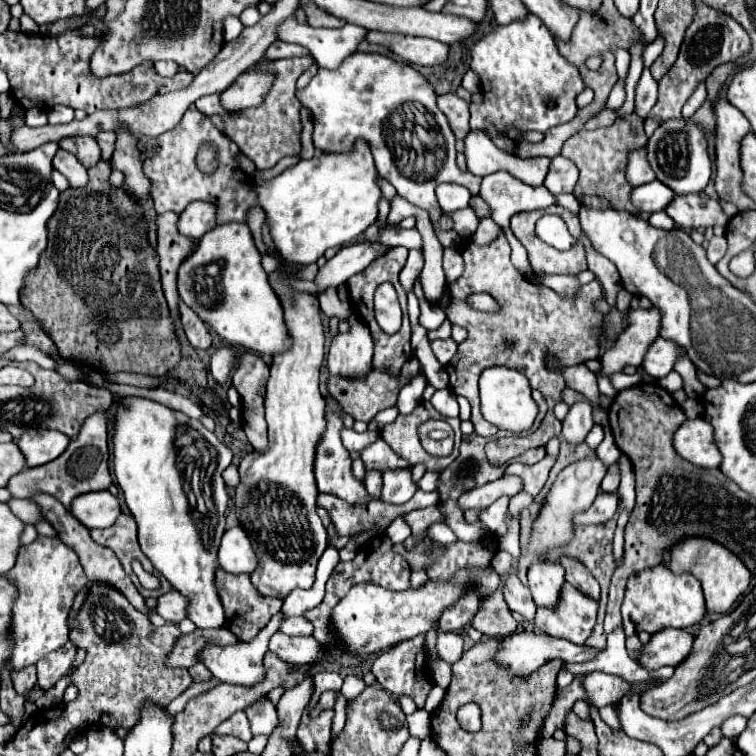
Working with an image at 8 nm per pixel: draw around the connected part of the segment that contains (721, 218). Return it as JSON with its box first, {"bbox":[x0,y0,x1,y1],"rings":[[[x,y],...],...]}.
{"bbox":[664,192,728,230],"rings":[[[704,192],[696,196],[676,196],[664,212],[676,222],[678,228],[684,230],[704,230],[714,224],[726,226],[728,222],[720,204],[716,200],[710,200]]]}

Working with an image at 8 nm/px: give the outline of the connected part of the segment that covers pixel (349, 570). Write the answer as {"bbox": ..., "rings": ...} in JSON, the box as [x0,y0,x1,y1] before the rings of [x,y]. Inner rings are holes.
{"bbox":[304,534,410,642],"rings":[[[380,534],[380,536],[372,538],[372,540],[368,540],[366,544],[362,544],[352,562],[338,562],[338,566],[334,568],[332,576],[326,582],[324,600],[316,608],[304,612],[304,618],[308,622],[312,622],[312,626],[314,626],[314,634],[312,636],[316,640],[320,640],[320,642],[332,640],[332,632],[328,632],[328,616],[330,616],[334,604],[338,602],[338,596],[344,596],[350,590],[350,586],[356,586],[356,584],[362,584],[362,582],[384,586],[384,588],[393,591],[404,591],[410,588],[410,566],[408,566],[408,562],[402,556],[392,552],[392,542],[390,542],[390,538],[386,534]]]}

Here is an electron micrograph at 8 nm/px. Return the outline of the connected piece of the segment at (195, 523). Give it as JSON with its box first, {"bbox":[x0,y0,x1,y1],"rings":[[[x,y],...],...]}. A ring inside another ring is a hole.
{"bbox":[114,398,232,628],"rings":[[[124,398],[122,406],[118,404],[116,410],[116,424],[114,424],[114,474],[118,480],[118,486],[124,492],[126,504],[138,524],[138,542],[142,552],[148,556],[152,566],[172,584],[176,592],[180,592],[186,600],[186,614],[188,618],[198,626],[198,628],[220,628],[226,624],[224,616],[224,606],[218,594],[216,586],[216,568],[218,568],[218,548],[220,548],[220,538],[226,532],[226,508],[230,502],[228,488],[222,480],[222,470],[232,462],[232,452],[228,446],[224,446],[212,432],[208,432],[198,420],[192,420],[184,416],[182,412],[174,412],[164,404],[158,404],[154,400],[146,398]],[[186,428],[196,430],[208,444],[208,482],[206,482],[206,492],[202,494],[202,500],[196,504],[196,510],[190,506],[190,500],[184,492],[184,478],[178,472],[176,464],[180,458],[180,448],[176,446],[176,438],[180,432],[186,432]]]}

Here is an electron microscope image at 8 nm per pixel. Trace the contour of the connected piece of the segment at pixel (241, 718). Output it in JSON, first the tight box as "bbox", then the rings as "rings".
{"bbox":[214,712,252,742],"rings":[[[236,712],[234,716],[230,716],[228,720],[224,720],[216,730],[214,734],[232,734],[244,742],[248,742],[252,738],[252,732],[250,732],[250,726],[248,726],[248,718],[244,712]]]}

